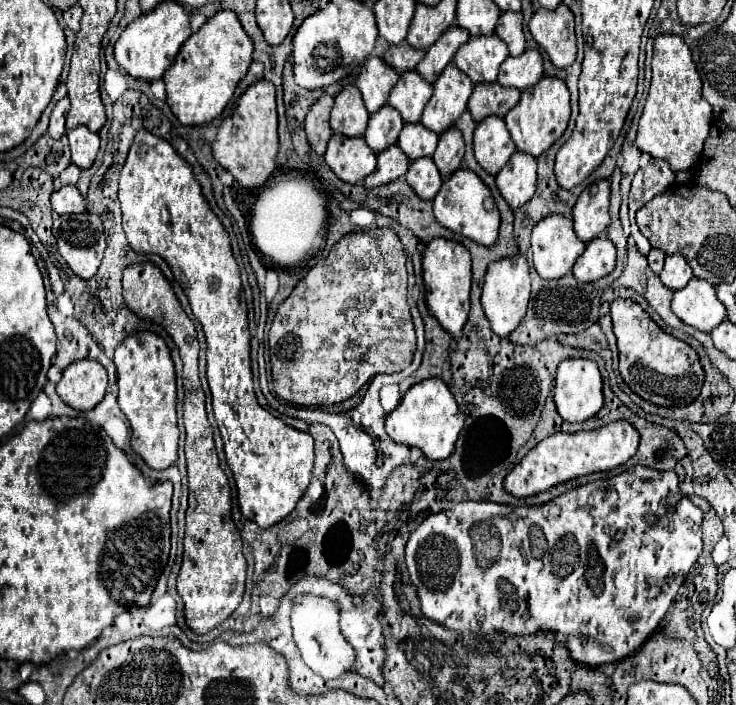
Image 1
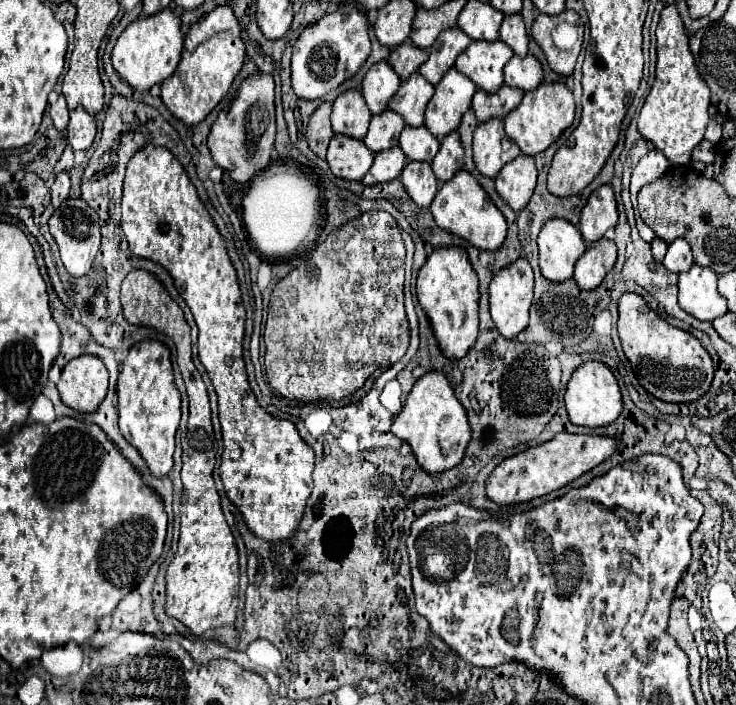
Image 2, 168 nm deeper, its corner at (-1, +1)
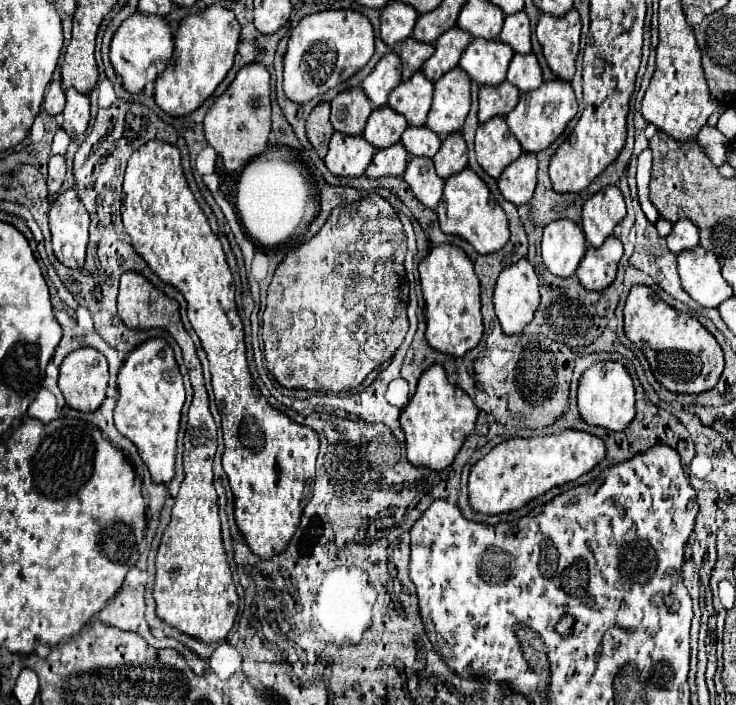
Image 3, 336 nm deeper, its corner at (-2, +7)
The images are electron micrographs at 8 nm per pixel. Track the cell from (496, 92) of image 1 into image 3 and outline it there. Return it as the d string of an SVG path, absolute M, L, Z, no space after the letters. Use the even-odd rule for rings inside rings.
M508 81L500 83L500 85L486 85L486 87L480 87L480 109L478 109L478 121L484 123L492 117L504 117L508 115L514 105L518 103L518 97L520 97L520 91L510 85Z

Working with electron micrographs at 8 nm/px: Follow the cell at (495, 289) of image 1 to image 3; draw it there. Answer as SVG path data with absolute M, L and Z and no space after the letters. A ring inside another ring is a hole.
M528 259L506 267L494 289L496 315L506 335L518 335L532 321L538 305L538 275Z

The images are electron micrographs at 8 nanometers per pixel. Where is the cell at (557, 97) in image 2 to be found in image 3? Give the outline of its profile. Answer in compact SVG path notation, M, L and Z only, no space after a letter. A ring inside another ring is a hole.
M548 81L542 83L540 89L536 91L528 91L520 95L518 105L510 111L510 115L506 115L506 123L510 127L510 131L514 133L514 137L520 141L524 151L530 153L538 153L546 147L550 147L566 129L568 121L578 113L578 103L574 97L574 89L568 81Z

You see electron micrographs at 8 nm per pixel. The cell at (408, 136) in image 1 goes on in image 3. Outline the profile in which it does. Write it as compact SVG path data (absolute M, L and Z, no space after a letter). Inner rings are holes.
M406 127L402 133L402 145L410 155L422 155L422 157L434 157L440 149L440 137L430 131L428 127Z

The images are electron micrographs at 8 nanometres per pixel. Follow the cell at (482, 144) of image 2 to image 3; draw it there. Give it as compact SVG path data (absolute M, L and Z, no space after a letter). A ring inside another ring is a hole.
M492 117L476 131L476 161L494 179L522 155L520 143L510 133L504 117Z

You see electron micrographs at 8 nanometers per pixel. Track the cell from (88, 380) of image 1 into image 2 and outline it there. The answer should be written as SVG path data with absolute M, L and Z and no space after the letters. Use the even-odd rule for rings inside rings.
M95 355L71 359L57 383L63 403L79 413L93 413L107 395L105 363Z

